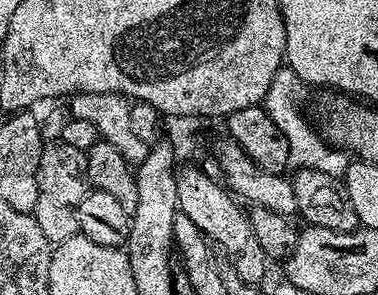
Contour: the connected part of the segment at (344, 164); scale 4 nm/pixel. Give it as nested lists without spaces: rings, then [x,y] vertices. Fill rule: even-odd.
[[[284,65],[273,77],[273,85],[269,85],[269,93],[261,105],[269,113],[269,117],[273,117],[277,129],[285,133],[285,141],[289,141],[289,157],[296,168],[342,176],[349,164],[348,152],[328,143],[317,130],[316,124],[311,124],[303,116],[303,91],[305,92],[305,84],[299,80],[297,73],[293,73],[291,67]]]

